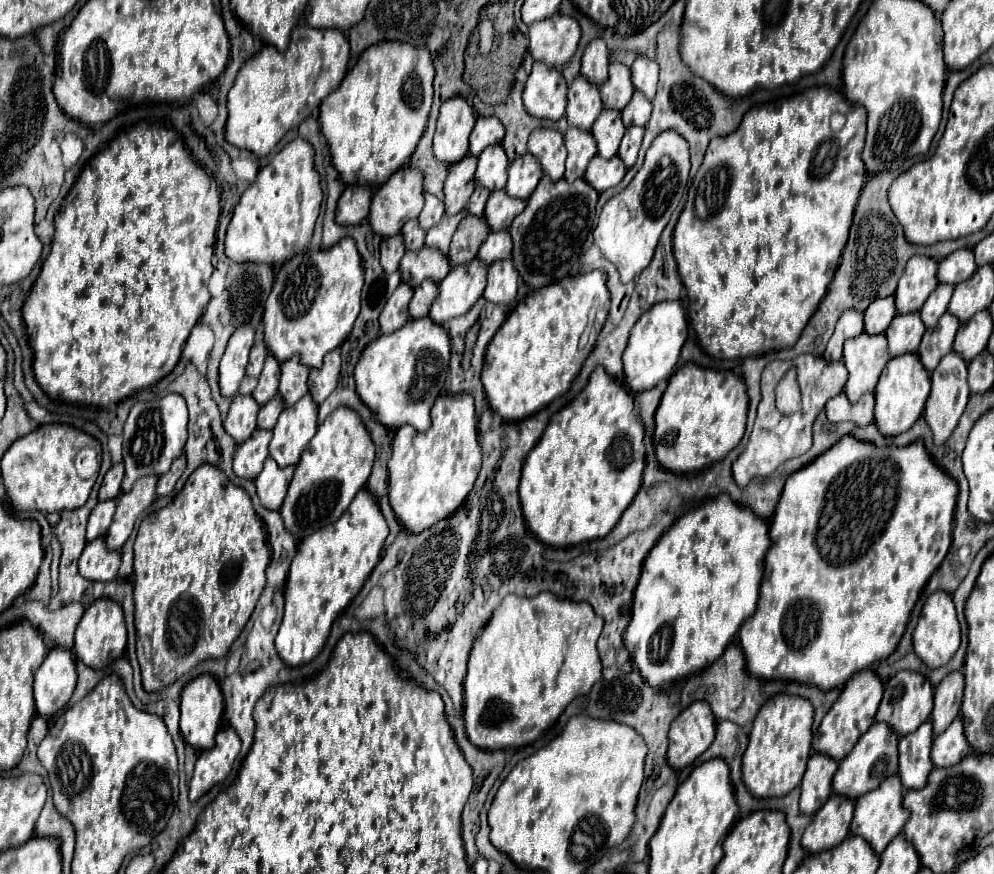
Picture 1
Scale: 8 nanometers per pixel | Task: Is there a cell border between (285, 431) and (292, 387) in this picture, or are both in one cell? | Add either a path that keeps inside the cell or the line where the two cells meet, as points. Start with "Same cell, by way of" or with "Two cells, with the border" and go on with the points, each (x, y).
Two cells, with the border (285, 407), (291, 408), (294, 404), (296, 404), (296, 402), (299, 402), (307, 393), (309, 393)

